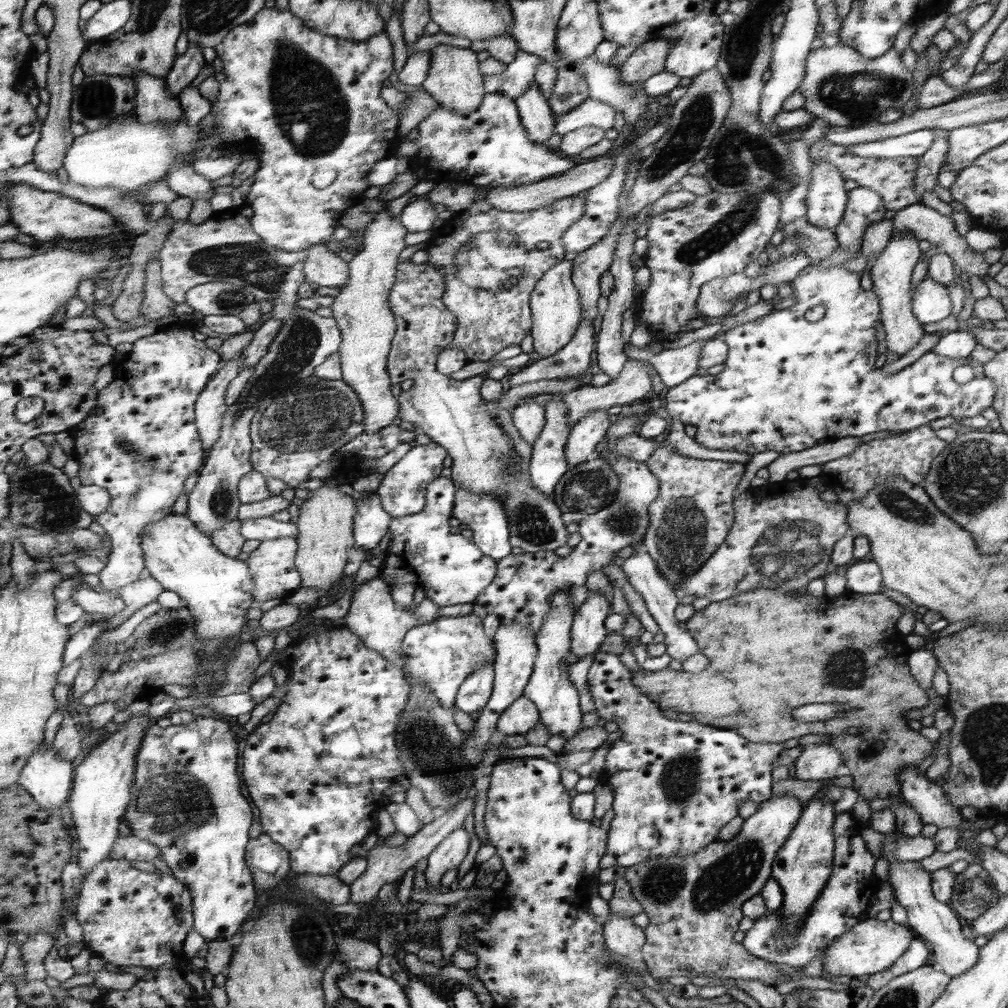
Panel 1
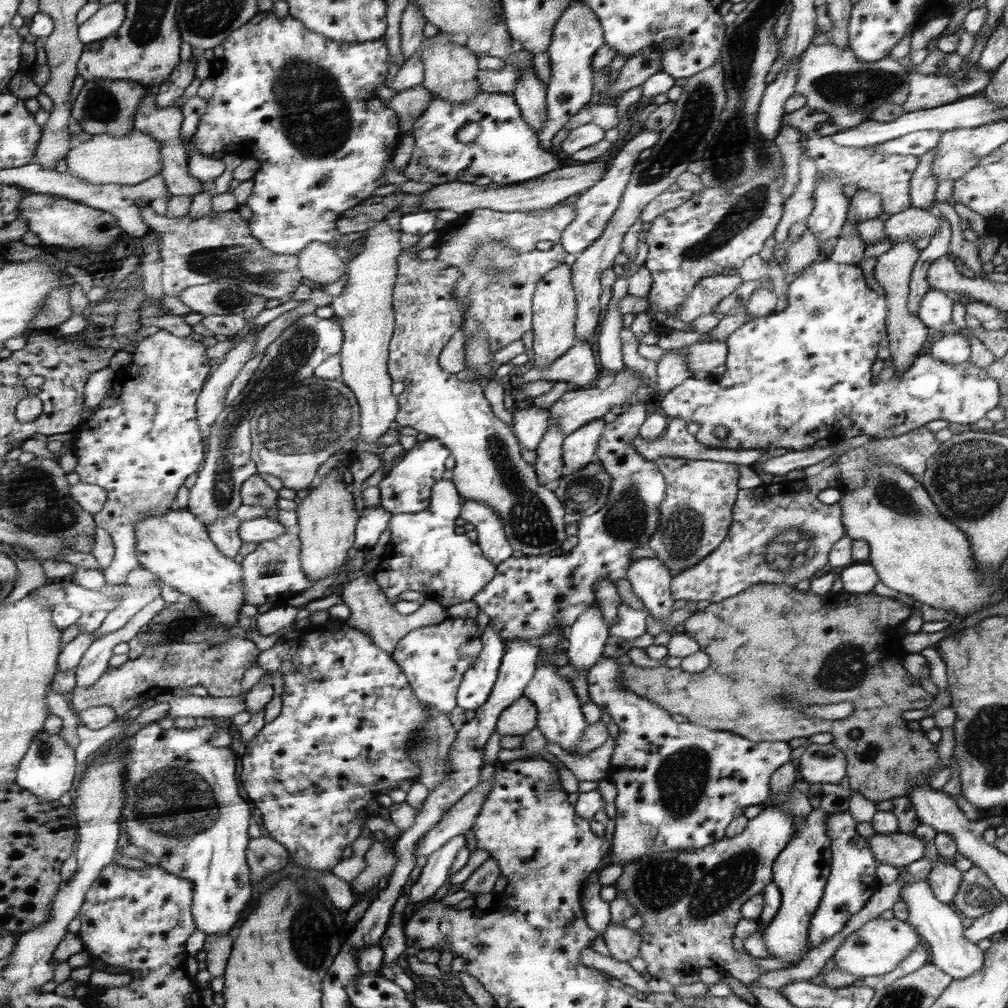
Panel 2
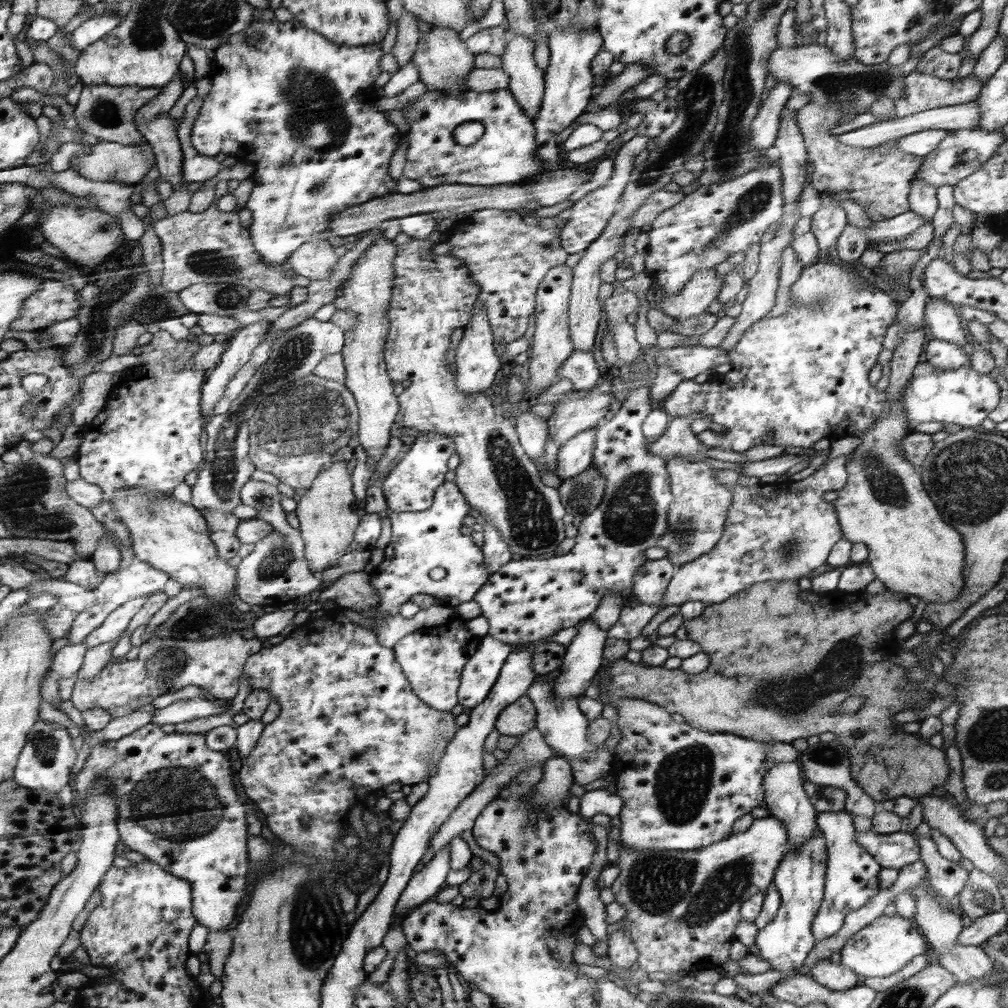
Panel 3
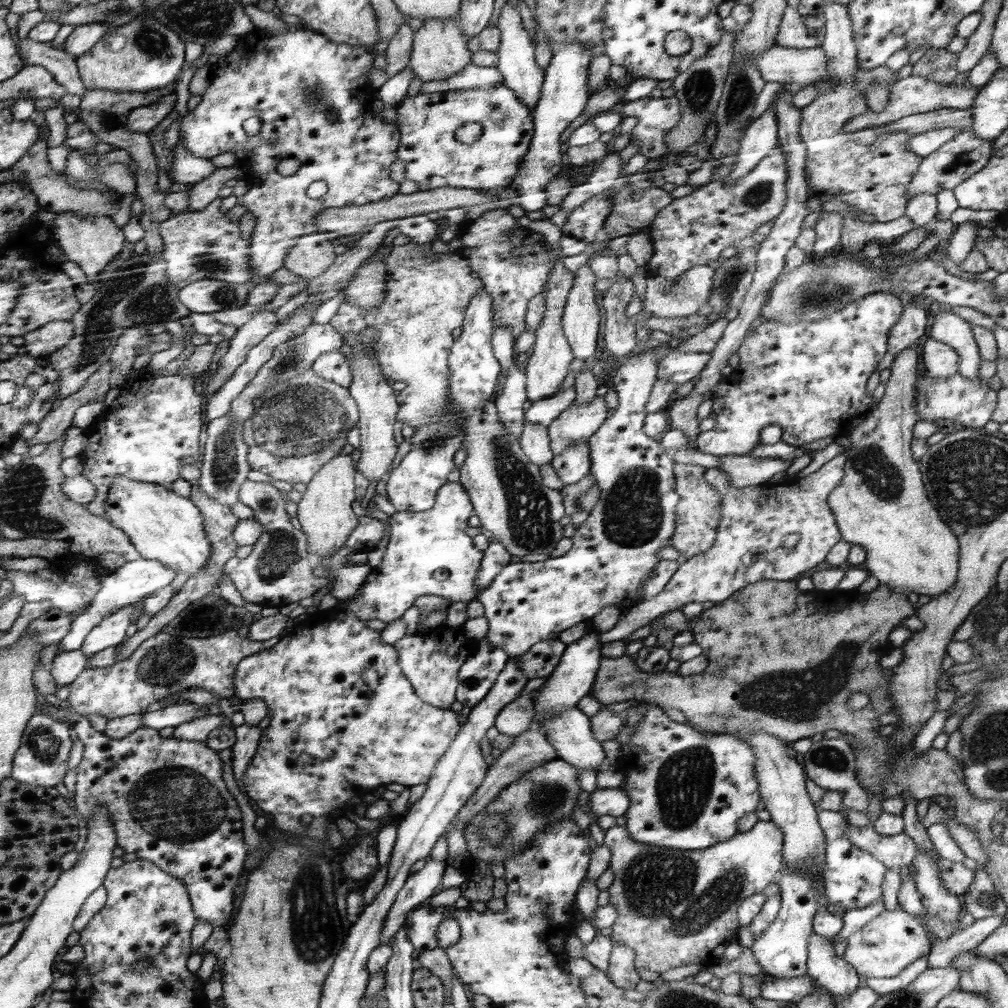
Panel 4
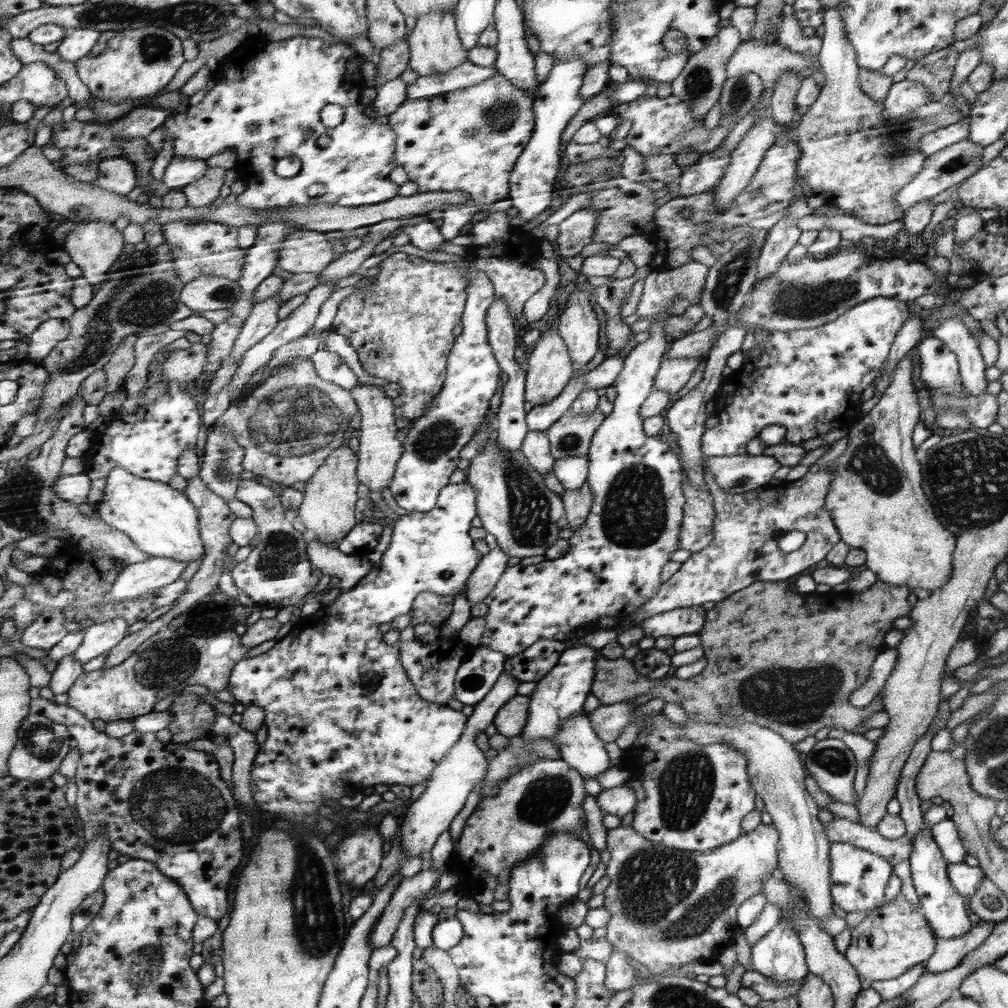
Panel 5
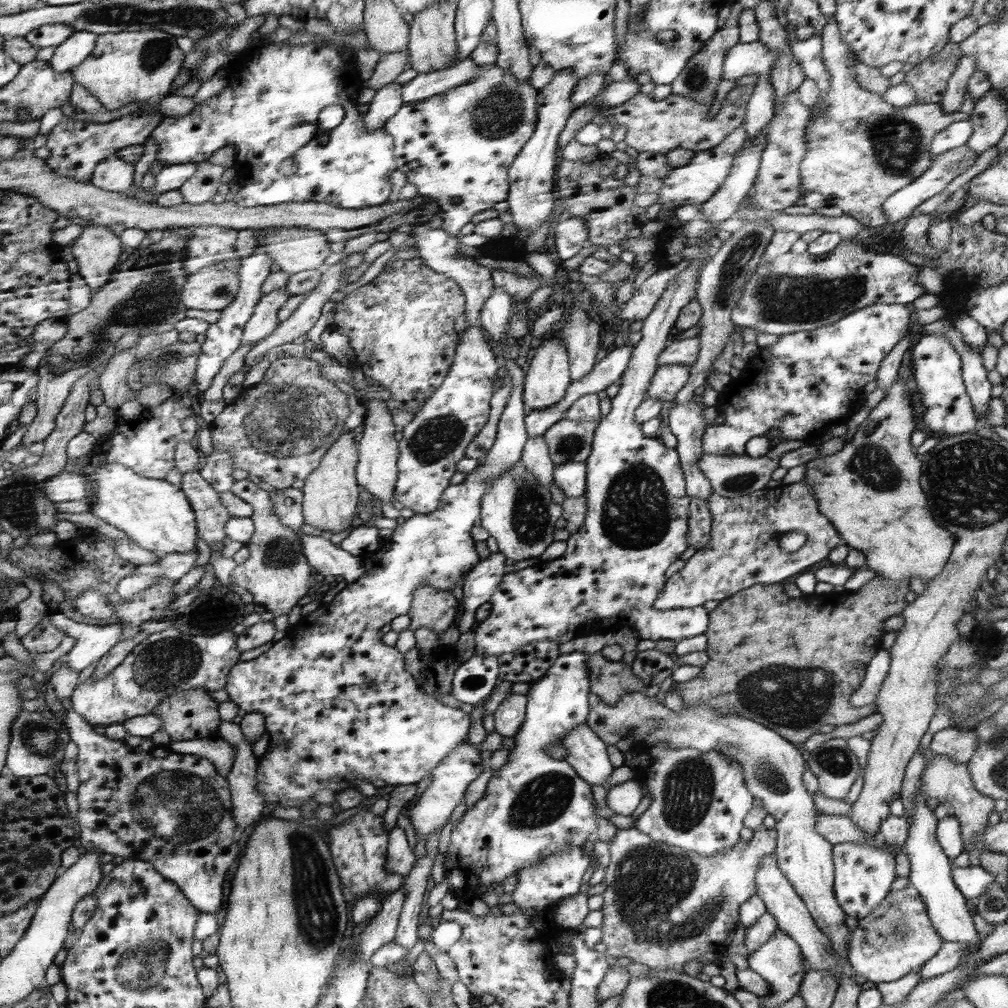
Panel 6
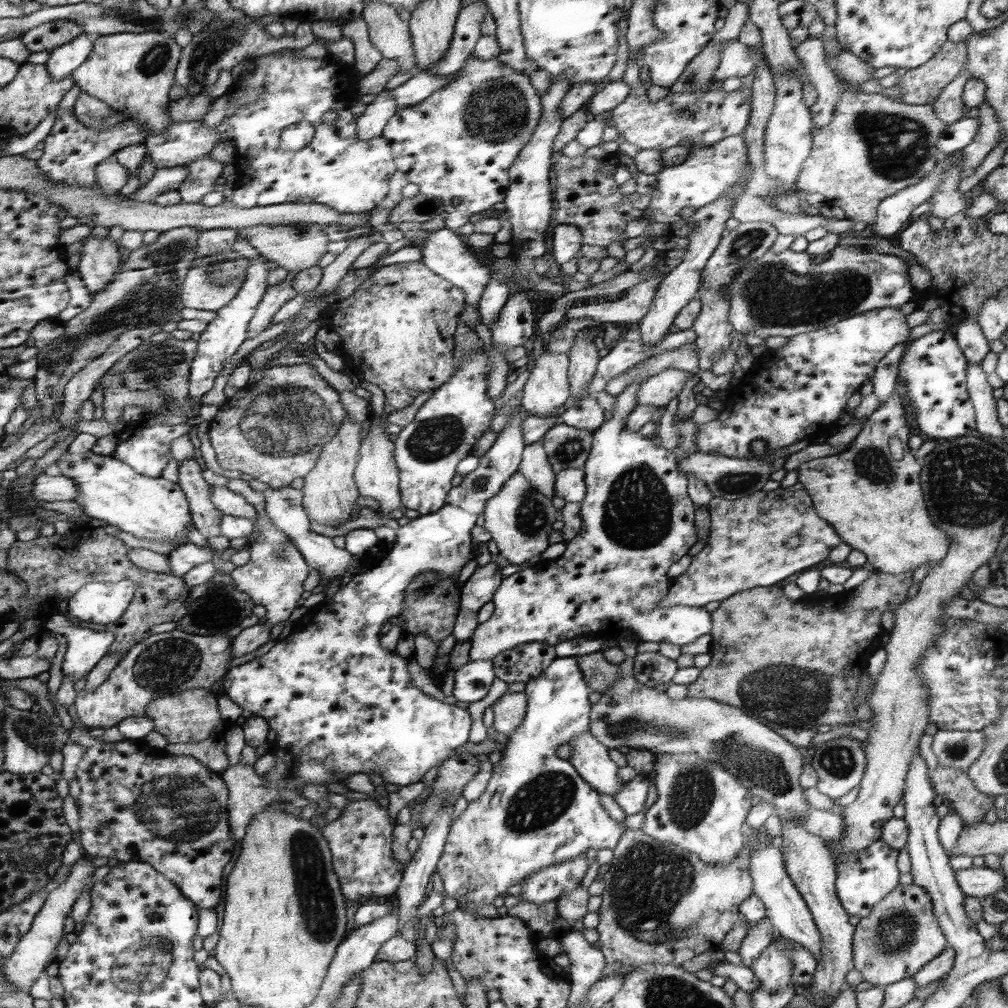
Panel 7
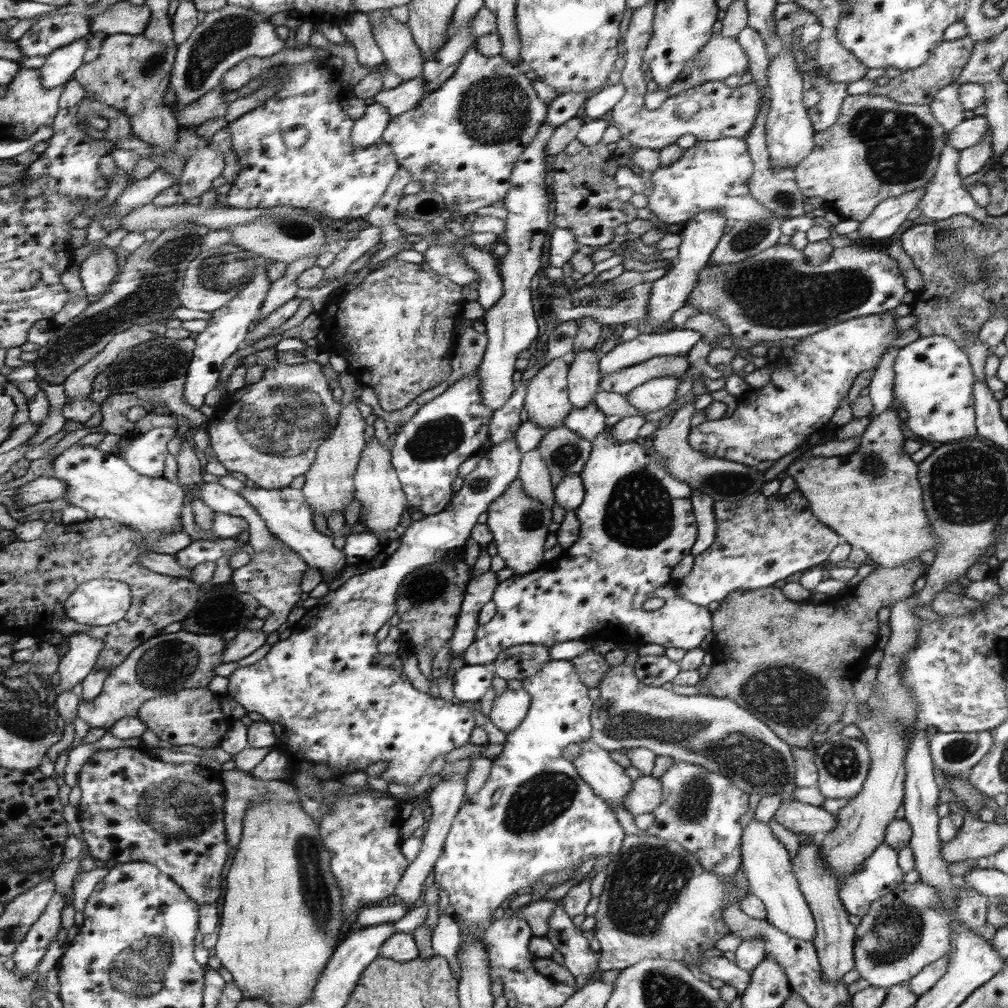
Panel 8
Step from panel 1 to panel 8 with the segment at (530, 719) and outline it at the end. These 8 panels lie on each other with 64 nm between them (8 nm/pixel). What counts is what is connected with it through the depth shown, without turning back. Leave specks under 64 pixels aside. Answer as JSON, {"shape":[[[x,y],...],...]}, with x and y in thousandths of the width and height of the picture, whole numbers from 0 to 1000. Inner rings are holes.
{"shape":[[[520,683],[503,684],[488,696],[485,715],[499,728],[508,727],[523,712],[527,704],[527,688]]]}

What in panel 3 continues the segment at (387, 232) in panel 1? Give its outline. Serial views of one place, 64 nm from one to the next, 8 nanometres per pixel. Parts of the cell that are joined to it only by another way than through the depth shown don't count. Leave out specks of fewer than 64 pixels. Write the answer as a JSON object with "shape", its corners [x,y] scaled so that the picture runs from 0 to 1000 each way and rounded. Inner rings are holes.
{"shape":[[[379,231],[366,244],[362,252],[353,258],[349,264],[347,276],[339,287],[339,294],[334,294],[331,304],[335,308],[352,310],[354,318],[348,328],[343,329],[343,340],[339,351],[342,363],[342,378],[344,385],[352,390],[356,398],[357,421],[354,429],[354,440],[365,449],[366,461],[373,468],[373,462],[386,441],[387,426],[393,422],[396,411],[396,394],[391,391],[388,372],[384,369],[381,345],[384,342],[386,315],[384,310],[387,304],[389,289],[392,285],[391,259],[395,244],[391,238],[385,238]]]}

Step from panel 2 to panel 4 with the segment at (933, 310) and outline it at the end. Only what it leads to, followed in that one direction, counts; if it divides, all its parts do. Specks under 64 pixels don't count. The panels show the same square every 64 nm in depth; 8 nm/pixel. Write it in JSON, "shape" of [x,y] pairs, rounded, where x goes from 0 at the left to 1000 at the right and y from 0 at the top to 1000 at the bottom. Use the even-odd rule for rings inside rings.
{"shape":[[[937,308],[929,312],[921,330],[927,337],[940,341],[952,354],[950,370],[959,376],[969,376],[972,361],[972,345],[964,332],[963,321],[954,314]]]}

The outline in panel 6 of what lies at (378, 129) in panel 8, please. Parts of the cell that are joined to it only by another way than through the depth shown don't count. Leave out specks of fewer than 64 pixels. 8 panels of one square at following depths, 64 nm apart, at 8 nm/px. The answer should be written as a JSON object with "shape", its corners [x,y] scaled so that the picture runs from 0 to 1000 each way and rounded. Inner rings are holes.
{"shape":[[[387,82],[385,85],[380,85],[373,90],[371,97],[366,101],[365,112],[360,114],[362,126],[366,130],[379,127],[399,104],[399,84]]]}

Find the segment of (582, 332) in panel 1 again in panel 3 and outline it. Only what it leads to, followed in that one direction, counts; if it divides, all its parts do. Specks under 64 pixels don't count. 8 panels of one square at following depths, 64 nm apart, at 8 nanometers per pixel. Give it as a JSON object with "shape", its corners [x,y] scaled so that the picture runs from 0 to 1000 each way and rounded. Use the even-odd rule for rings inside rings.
{"shape":[[[570,347],[566,355],[555,365],[552,377],[558,377],[558,375],[563,375],[568,381],[568,388],[577,391],[582,391],[597,378],[595,366],[589,358],[588,351],[573,349],[573,347]]]}

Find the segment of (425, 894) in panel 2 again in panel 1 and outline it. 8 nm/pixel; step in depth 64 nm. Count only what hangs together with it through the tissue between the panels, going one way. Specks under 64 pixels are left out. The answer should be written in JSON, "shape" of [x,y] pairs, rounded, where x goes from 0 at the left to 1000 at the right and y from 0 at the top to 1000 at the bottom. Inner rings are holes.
{"shape":[[[454,821],[446,826],[424,849],[425,858],[421,866],[423,872],[429,877],[437,876],[438,869],[452,861],[462,851],[466,839],[466,827],[461,821]]]}

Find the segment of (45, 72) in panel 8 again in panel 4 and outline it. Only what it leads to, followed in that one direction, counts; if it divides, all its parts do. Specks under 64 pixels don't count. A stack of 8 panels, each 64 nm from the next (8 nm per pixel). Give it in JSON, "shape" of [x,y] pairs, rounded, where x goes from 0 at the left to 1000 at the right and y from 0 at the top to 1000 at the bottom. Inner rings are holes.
{"shape":[[[103,22],[75,26],[60,48],[77,58],[89,50],[104,34],[108,34],[110,29],[110,26]]]}

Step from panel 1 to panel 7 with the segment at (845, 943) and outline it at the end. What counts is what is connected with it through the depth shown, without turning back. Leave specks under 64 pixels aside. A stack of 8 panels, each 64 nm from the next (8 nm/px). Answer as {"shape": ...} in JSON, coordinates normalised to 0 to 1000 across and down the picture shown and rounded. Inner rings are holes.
{"shape":[[[905,876],[892,878],[879,888],[863,908],[848,918],[847,962],[869,979],[896,973],[919,959],[929,948],[934,948],[941,935],[927,906],[927,897],[919,882]]]}

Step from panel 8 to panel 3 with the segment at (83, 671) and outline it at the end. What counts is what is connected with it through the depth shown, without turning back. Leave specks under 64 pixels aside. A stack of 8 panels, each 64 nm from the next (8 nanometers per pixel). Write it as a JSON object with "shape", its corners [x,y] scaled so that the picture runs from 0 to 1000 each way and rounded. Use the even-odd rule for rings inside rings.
{"shape":[[[150,589],[135,592],[120,599],[104,613],[99,622],[93,624],[93,627],[90,627],[84,633],[84,638],[88,643],[91,643],[119,631],[127,623],[127,618],[131,615],[133,609],[143,601],[149,591]]]}

